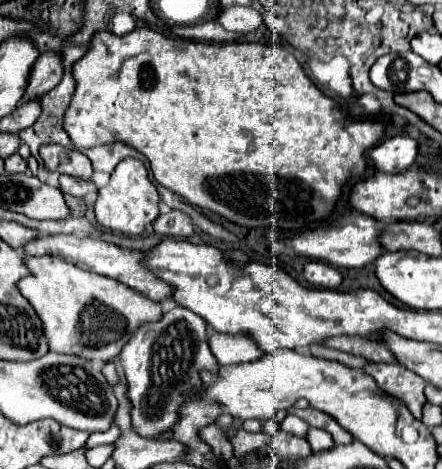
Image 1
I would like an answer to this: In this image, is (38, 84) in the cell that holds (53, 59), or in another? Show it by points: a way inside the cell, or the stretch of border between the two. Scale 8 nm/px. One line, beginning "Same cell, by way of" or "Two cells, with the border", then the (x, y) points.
Same cell, by way of (44, 66)

